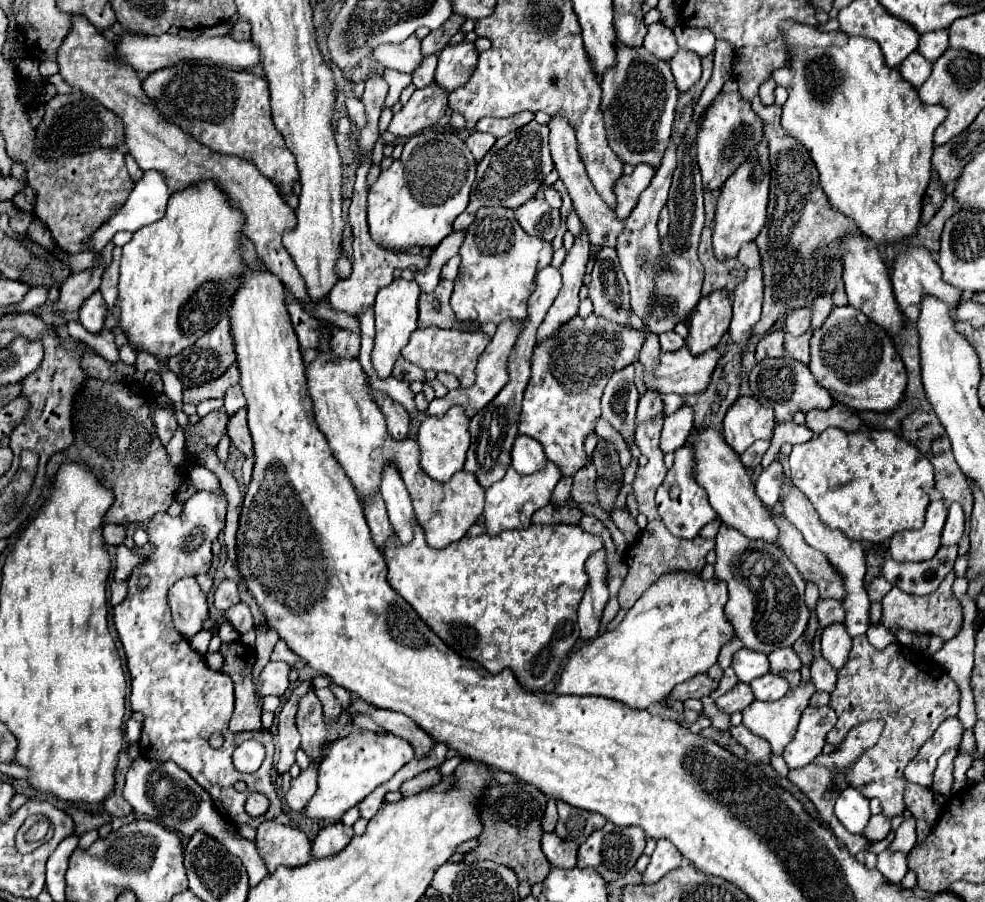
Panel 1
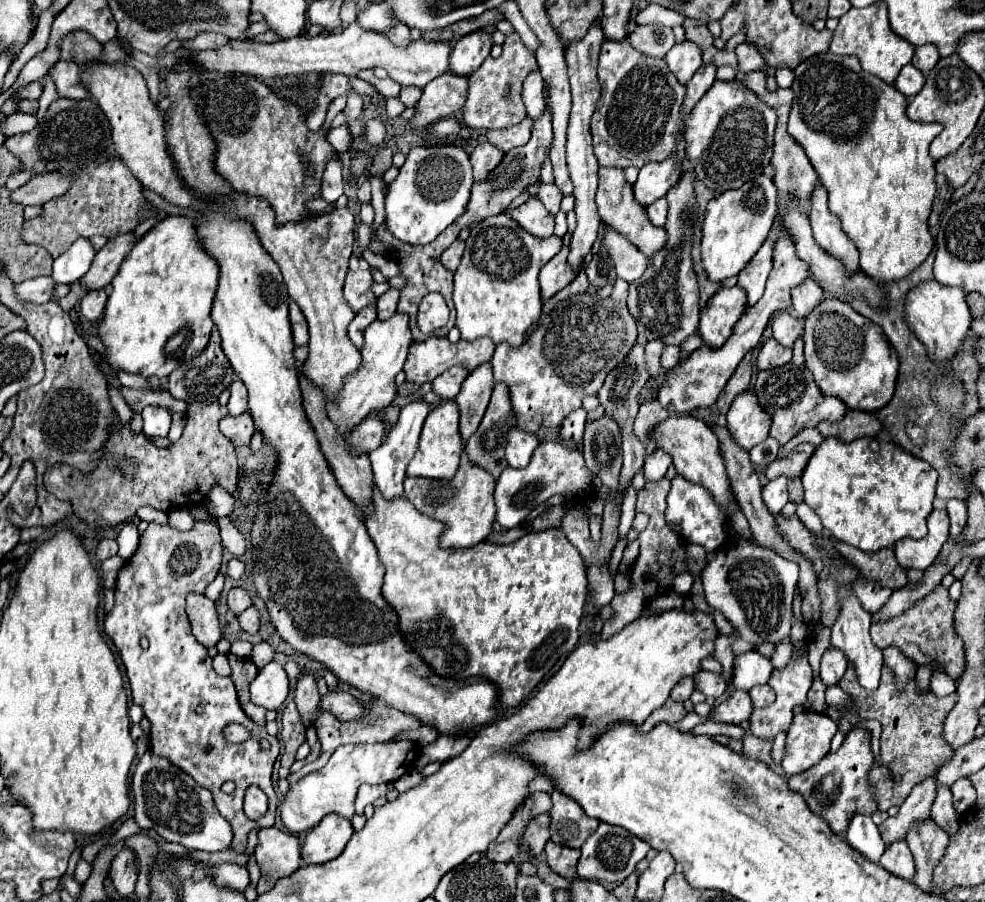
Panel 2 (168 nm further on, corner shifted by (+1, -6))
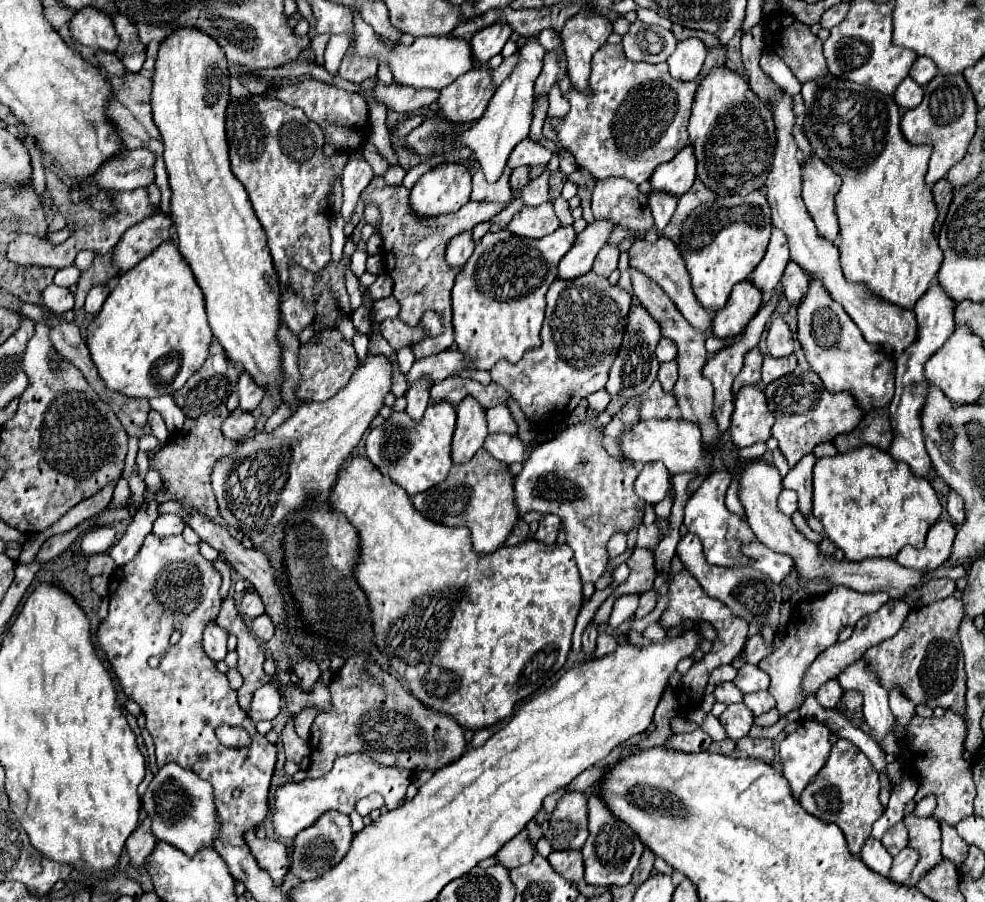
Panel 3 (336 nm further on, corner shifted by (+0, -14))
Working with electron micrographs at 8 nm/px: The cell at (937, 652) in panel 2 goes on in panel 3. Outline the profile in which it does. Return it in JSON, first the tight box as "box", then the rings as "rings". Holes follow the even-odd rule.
{"box":[865,596,965,712],"rings":[[[949,596],[945,600],[931,602],[927,606],[909,612],[901,630],[877,646],[865,652],[871,668],[879,674],[885,688],[899,686],[915,704],[927,702],[941,708],[951,708],[953,712],[965,712],[965,670],[963,654],[957,636],[959,622],[963,618],[961,600]]]}

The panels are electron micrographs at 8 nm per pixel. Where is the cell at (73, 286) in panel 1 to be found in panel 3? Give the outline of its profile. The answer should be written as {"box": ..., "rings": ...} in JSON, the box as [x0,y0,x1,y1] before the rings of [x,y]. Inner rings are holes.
{"box":[111,210,171,274],"rings":[[[157,210],[155,216],[145,218],[129,228],[113,248],[111,264],[117,268],[117,274],[127,272],[145,256],[149,256],[149,252],[153,252],[161,242],[165,242],[169,238],[169,226],[171,220]]]}

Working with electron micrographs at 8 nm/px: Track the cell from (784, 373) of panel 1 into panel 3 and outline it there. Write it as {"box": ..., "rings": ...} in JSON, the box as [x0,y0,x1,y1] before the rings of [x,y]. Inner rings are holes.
{"box":[765,372,863,468],"rings":[[[793,372],[787,376],[781,376],[779,380],[765,386],[767,406],[769,412],[775,416],[773,424],[773,438],[779,442],[779,450],[785,454],[789,468],[793,468],[805,454],[813,452],[813,448],[821,442],[831,442],[837,434],[845,434],[855,430],[859,424],[863,412],[857,408],[853,396],[849,392],[829,394],[819,376],[815,372]]]}

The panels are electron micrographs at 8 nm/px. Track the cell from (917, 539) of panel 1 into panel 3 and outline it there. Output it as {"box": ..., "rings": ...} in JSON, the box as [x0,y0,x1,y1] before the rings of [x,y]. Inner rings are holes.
{"box":[897,520,957,570],"rings":[[[937,520],[927,534],[925,546],[921,550],[917,550],[913,546],[905,546],[897,554],[897,562],[901,566],[913,568],[913,570],[935,570],[947,562],[955,534],[957,534],[957,530],[951,522]]]}

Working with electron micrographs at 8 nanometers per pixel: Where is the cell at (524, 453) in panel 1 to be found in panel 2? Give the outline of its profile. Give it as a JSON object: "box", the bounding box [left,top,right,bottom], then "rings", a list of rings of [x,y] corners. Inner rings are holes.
{"box":[506,428,540,468],"rings":[[[520,428],[508,430],[506,436],[506,460],[512,468],[522,468],[528,466],[534,448],[540,444],[538,436]]]}

